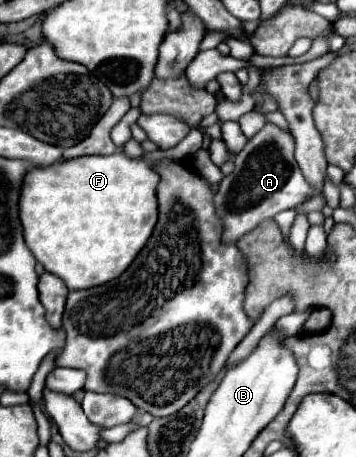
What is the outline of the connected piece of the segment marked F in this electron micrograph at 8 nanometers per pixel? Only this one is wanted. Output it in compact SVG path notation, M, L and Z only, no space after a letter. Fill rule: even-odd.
M122 152L110 156L78 156L58 160L50 166L34 166L22 178L18 210L24 230L24 242L34 258L66 284L68 290L92 288L118 278L146 244L158 218L154 188L158 174L140 158L128 158Z

